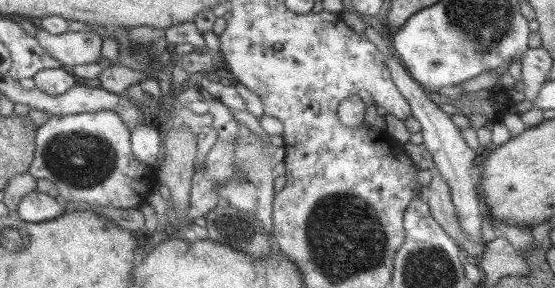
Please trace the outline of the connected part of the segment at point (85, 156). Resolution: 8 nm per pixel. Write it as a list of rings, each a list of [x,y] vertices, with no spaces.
[[[102,109],[64,116],[50,115],[44,124],[36,128],[34,154],[27,173],[36,180],[44,179],[54,184],[58,189],[58,196],[55,199],[59,205],[69,207],[72,203],[84,202],[102,209],[111,207],[116,211],[128,208],[134,210],[145,202],[151,187],[157,182],[157,172],[132,155],[130,131],[114,111]]]

